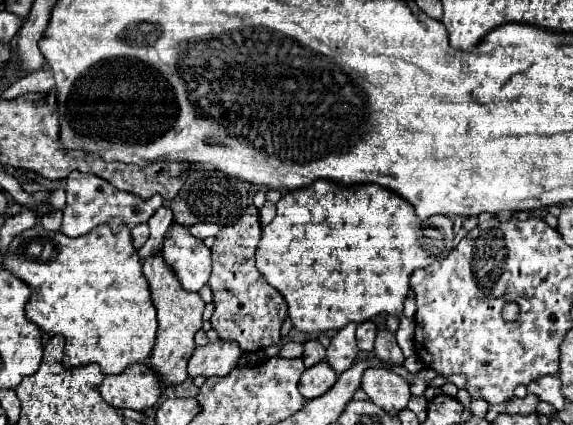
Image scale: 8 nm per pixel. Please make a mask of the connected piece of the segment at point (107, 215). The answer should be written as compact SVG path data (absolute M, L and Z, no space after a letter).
M81 171L69 173L69 177L65 179L65 195L67 195L67 203L63 207L61 233L69 235L69 237L81 237L81 235L89 233L93 227L103 225L103 223L113 229L119 225L127 225L129 229L133 229L139 223L147 223L149 217L163 205L161 195L153 195L151 199L141 199L129 191L113 189L113 185L109 185L109 181L105 181L97 175L85 175Z

